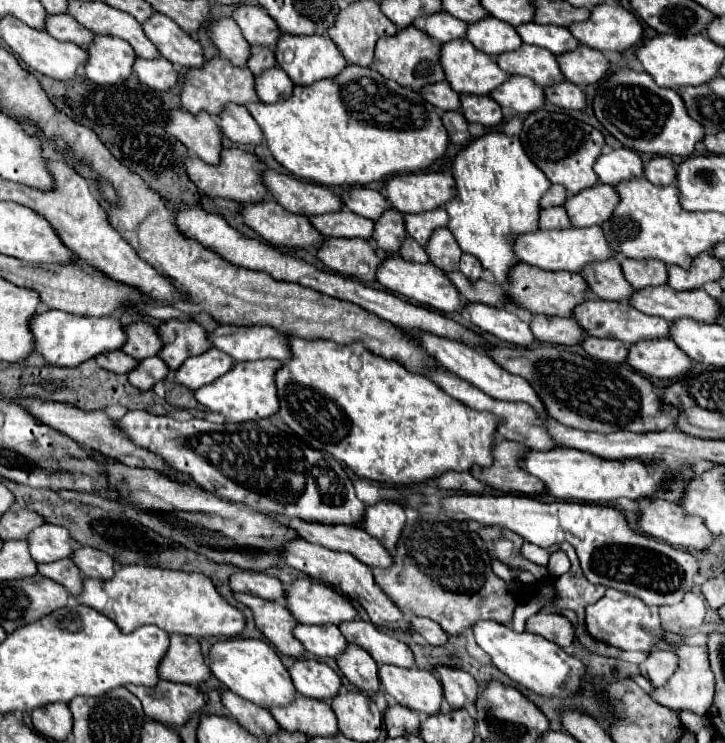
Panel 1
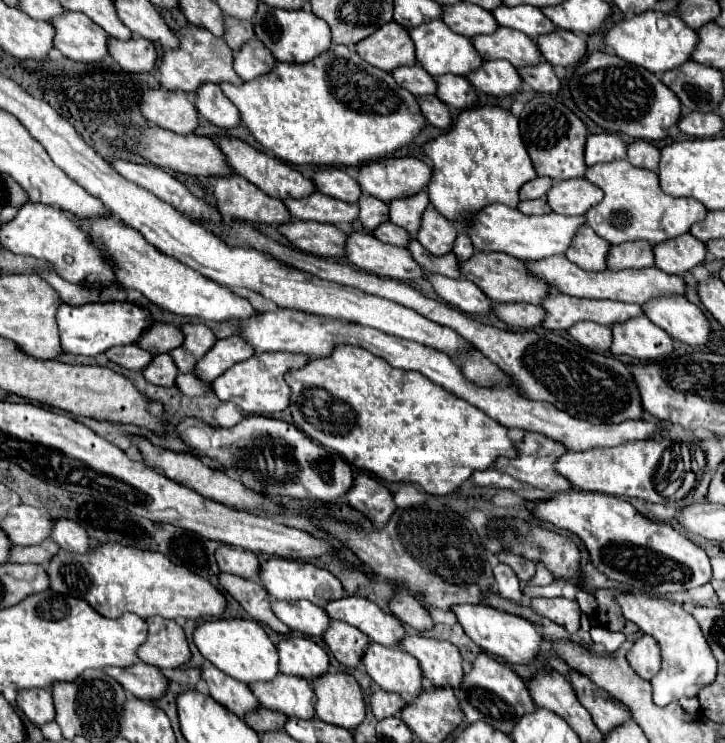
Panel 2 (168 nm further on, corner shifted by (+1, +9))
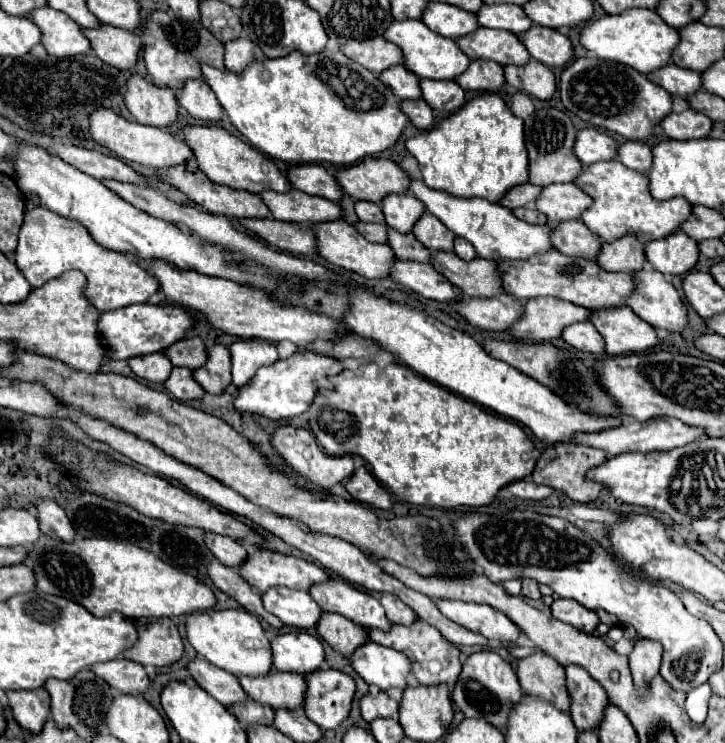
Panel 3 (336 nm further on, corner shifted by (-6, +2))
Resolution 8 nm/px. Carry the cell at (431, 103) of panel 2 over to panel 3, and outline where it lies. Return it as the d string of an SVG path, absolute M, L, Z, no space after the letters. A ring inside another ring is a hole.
M422 98L420 100L404 100L400 108L404 108L404 112L408 114L408 118L412 120L414 126L418 126L422 130L428 130L434 126L434 112Z

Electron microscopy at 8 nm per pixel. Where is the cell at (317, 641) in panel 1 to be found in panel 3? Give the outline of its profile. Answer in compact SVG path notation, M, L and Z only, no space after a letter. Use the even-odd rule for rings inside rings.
M272 588L272 592L264 592L262 594L262 600L264 600L264 608L278 616L286 626L294 626L294 628L300 628L300 630L310 630L310 628L316 628L322 612L320 612L320 606L312 600L312 596L308 592L284 592L284 588Z

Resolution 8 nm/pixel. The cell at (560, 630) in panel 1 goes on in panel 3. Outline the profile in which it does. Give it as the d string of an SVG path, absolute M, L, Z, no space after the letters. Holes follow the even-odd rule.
M556 598L552 602L552 616L560 622L566 622L570 626L574 626L580 632L592 634L594 628L598 626L598 616L594 610L584 608L582 604L576 604L576 600L568 600L568 598Z

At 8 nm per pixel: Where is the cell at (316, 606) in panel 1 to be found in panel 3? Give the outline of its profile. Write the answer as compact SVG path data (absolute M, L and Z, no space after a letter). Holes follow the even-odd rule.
M266 548L254 550L248 556L244 568L240 568L240 576L258 592L266 592L276 586L308 592L314 584L328 582L326 570L322 570L318 564Z

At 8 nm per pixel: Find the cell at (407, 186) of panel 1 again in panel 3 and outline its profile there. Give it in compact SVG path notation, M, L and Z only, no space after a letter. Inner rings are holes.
M372 158L344 168L336 174L342 190L356 200L368 200L380 204L388 194L406 194L412 182L396 162L388 158Z

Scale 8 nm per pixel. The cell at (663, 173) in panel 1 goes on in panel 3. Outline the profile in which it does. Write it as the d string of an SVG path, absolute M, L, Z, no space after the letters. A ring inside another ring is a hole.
M630 140L630 142L624 142L624 144L620 146L620 156L618 156L618 160L620 160L624 166L636 170L636 172L648 174L648 170L652 168L654 156L652 156L652 150L650 150L648 144Z

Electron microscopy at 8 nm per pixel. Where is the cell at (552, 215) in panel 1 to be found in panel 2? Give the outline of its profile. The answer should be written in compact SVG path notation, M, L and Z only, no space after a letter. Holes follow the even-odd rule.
M535 199L535 201L521 201L517 205L517 209L525 215L545 215L545 213L551 213L549 205L545 199Z

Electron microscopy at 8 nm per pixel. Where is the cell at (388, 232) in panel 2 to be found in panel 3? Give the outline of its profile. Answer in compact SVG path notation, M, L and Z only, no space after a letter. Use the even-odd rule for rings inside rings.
M360 222L360 224L356 224L356 228L358 228L358 232L360 232L366 240L370 240L370 242L380 242L380 244L388 242L388 226L386 226L386 224Z

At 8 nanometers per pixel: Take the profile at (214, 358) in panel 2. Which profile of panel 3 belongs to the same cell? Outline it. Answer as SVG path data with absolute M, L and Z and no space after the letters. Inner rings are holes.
M238 340L230 346L232 354L232 384L244 386L252 374L266 364L278 360L276 346L264 340Z

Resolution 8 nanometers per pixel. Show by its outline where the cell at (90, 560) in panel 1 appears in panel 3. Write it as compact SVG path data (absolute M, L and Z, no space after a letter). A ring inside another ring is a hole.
M38 500L36 504L38 510L38 520L40 520L40 530L44 536L52 540L62 540L62 542L72 542L76 532L64 514L64 510L52 502L52 500Z

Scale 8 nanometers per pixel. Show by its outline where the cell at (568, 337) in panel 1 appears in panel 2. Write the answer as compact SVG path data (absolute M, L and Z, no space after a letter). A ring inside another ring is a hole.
M497 303L493 305L493 315L507 323L509 327L521 327L521 329L533 329L539 327L541 319L545 317L545 311L541 311L541 305L529 305L529 303Z

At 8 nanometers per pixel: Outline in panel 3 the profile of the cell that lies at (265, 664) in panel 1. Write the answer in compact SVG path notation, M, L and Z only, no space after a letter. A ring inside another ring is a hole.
M208 610L186 620L186 636L194 650L214 666L234 676L266 676L272 670L272 648L256 616L246 610Z

